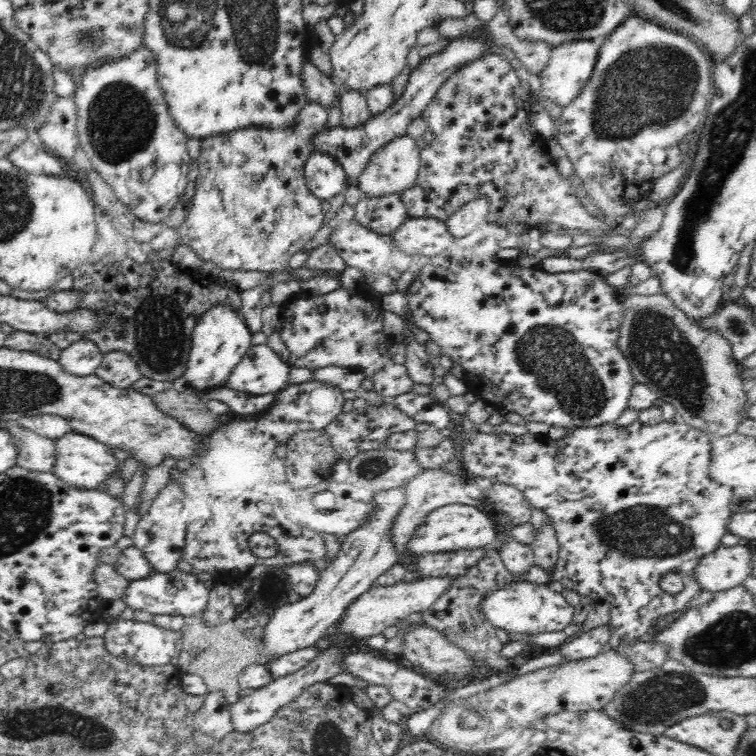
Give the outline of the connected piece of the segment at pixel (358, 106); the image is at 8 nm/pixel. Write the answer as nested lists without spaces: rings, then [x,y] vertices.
[[[341,90],[338,98],[338,108],[334,115],[334,122],[342,127],[357,127],[366,122],[372,113],[368,109],[366,97],[360,91]]]

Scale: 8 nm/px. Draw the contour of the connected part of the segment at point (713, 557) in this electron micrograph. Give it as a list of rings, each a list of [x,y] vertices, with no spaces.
[[[728,540],[714,553],[698,561],[693,580],[702,588],[703,594],[714,594],[742,585],[750,576],[755,544],[746,541]]]

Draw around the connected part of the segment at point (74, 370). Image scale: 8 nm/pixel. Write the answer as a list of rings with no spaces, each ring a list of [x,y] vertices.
[[[80,339],[61,349],[57,361],[64,372],[85,377],[95,374],[96,369],[102,364],[104,355],[96,343],[88,339]]]

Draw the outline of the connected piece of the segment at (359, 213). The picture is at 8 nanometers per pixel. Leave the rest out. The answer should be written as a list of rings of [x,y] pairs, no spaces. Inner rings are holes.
[[[398,193],[379,197],[357,194],[353,200],[354,220],[378,231],[389,233],[409,220],[406,205]]]

